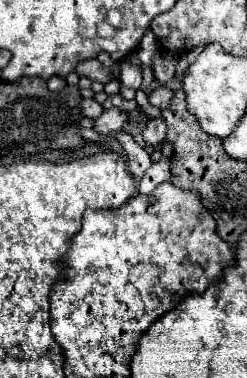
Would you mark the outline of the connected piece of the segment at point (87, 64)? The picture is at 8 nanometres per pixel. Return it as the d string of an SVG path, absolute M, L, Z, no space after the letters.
M88 59L88 61L80 61L76 65L76 73L80 77L90 77L92 81L100 81L100 83L108 83L110 79L118 79L120 75L120 67L118 63L112 69L106 69L98 59Z

